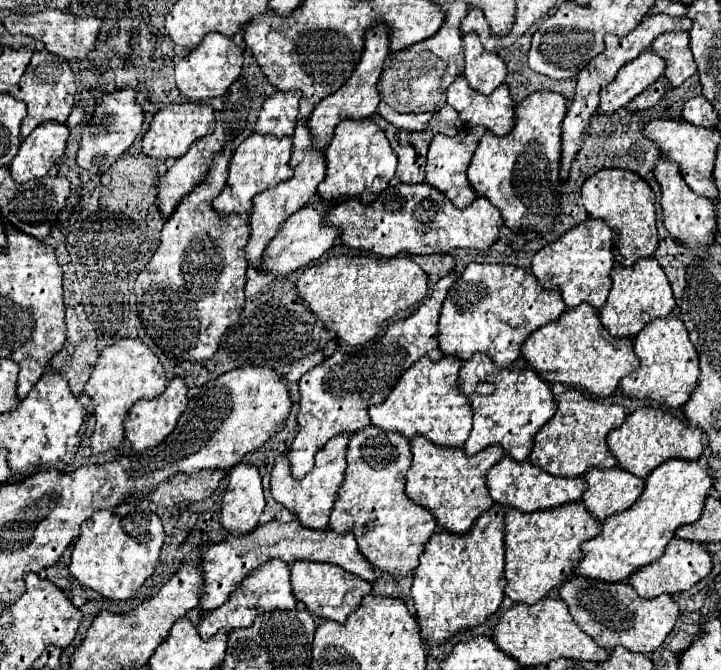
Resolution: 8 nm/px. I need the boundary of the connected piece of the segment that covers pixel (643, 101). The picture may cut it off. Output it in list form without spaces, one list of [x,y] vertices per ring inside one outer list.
[[[651,85],[647,87],[639,97],[635,97],[631,103],[627,103],[627,109],[629,111],[639,111],[639,109],[651,109],[657,105],[657,101],[661,99],[663,91],[657,87],[657,85]]]

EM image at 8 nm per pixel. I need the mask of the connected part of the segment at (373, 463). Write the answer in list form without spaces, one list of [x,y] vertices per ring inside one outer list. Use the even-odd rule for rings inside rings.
[[[375,425],[351,435],[347,449],[345,481],[337,491],[337,499],[329,517],[329,529],[335,533],[351,531],[361,553],[375,569],[395,577],[407,575],[419,565],[423,545],[437,529],[435,517],[405,495],[405,473],[411,465],[409,439],[395,431],[383,431]]]

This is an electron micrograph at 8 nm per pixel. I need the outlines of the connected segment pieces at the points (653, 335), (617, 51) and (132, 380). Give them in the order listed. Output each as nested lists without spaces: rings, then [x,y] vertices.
[[[661,317],[649,321],[643,331],[635,337],[635,355],[641,365],[637,371],[631,371],[621,379],[621,387],[627,395],[637,399],[653,399],[661,405],[681,407],[691,397],[697,377],[699,377],[699,357],[695,345],[689,341],[689,333],[681,319]]]
[[[655,15],[655,17],[645,17],[637,29],[633,29],[629,35],[625,37],[617,37],[617,35],[607,35],[605,37],[605,51],[601,55],[597,55],[595,59],[591,59],[591,63],[577,75],[577,93],[571,101],[571,107],[563,119],[563,125],[561,125],[561,143],[563,143],[563,151],[561,151],[561,181],[567,179],[569,175],[569,169],[571,169],[571,163],[575,161],[575,155],[579,153],[581,145],[583,145],[583,139],[587,135],[587,129],[591,125],[591,119],[595,117],[597,109],[599,109],[599,93],[605,85],[609,85],[617,71],[633,61],[639,53],[643,53],[647,47],[651,47],[653,39],[659,37],[661,33],[669,33],[669,31],[689,31],[691,29],[691,19],[687,17],[671,17],[671,15]]]
[[[119,339],[117,343],[105,347],[99,355],[97,365],[91,371],[89,381],[85,383],[85,393],[93,399],[95,405],[95,431],[91,435],[91,451],[105,453],[117,449],[123,441],[123,419],[129,407],[139,399],[155,399],[167,387],[167,377],[157,355],[141,339]]]

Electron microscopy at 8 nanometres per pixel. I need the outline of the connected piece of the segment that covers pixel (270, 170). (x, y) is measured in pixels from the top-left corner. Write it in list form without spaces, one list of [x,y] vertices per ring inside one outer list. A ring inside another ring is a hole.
[[[251,133],[237,149],[235,155],[229,163],[229,177],[227,177],[227,185],[221,191],[221,195],[213,201],[213,208],[219,213],[249,213],[251,211],[251,199],[269,189],[275,187],[277,183],[289,179],[291,167],[289,167],[289,159],[291,159],[291,137],[271,137],[271,135],[259,135],[259,133]]]

